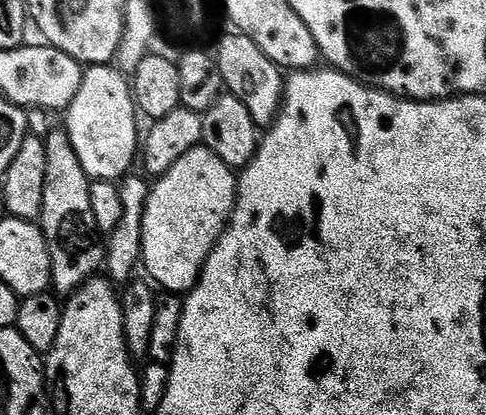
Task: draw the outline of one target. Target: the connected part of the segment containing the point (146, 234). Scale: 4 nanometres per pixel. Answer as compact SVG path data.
M203 145L190 149L182 161L176 162L165 175L159 176L151 184L142 225L142 267L148 270L147 278L157 288L164 287L160 289L168 293L187 293L195 287L204 262L210 257L214 245L232 218L232 211L236 207L237 186L237 172L228 167L222 157Z

